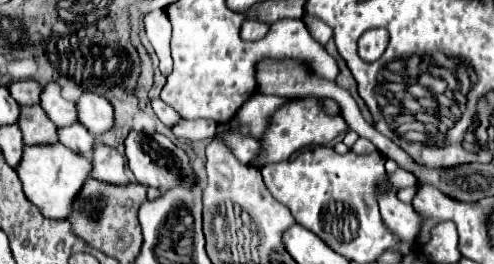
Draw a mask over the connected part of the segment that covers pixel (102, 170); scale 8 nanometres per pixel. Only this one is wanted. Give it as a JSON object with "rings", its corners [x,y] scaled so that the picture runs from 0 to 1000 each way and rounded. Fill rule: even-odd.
{"rings":[[[192,545],[188,561],[188,644],[184,667],[196,682],[217,682],[221,697],[257,697],[261,674],[253,659],[253,606],[241,576],[213,545]]]}

